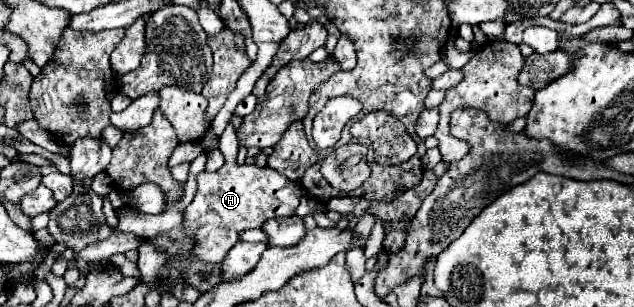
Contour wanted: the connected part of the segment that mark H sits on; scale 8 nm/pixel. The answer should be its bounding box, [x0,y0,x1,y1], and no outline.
[184,122,304,262]

